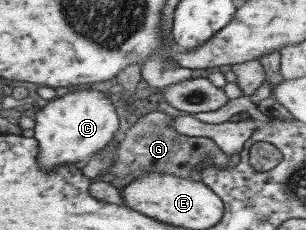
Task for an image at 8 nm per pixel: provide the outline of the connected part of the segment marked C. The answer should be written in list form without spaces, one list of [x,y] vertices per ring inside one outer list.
[[[90,87],[66,93],[37,108],[34,121],[33,138],[38,141],[40,149],[38,162],[46,172],[60,168],[63,164],[84,164],[103,149],[120,128],[114,96]]]

